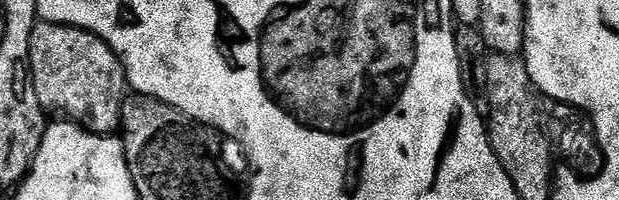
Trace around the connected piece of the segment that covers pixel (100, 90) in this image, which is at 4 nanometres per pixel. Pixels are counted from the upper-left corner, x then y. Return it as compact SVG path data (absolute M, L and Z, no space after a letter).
M36 23L29 38L27 66L31 74L31 90L40 109L48 108L51 112L60 112L63 115L60 117L97 136L114 133L114 128L116 131L120 127L121 101L124 99L123 88L125 89L123 65L115 51L100 36L94 36L83 28L70 28L68 24Z

